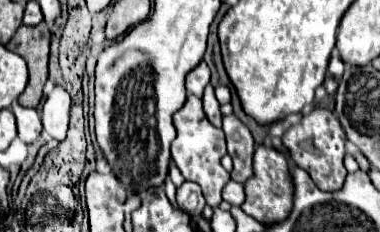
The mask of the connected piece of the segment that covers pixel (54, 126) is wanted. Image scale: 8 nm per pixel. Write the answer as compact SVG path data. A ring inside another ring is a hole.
M55 85L41 111L41 121L45 131L55 137L57 141L65 139L67 125L69 125L69 107L71 107L71 97L63 85Z

